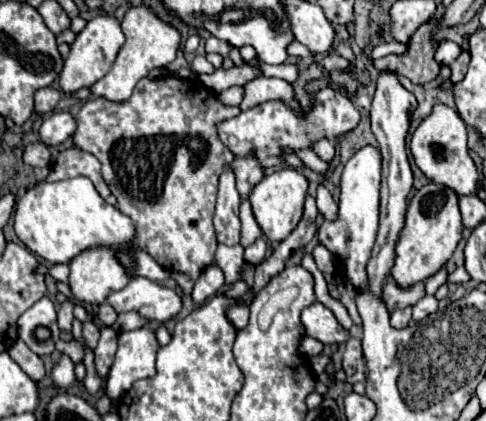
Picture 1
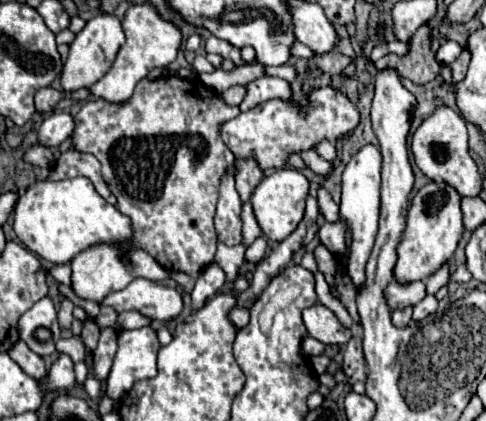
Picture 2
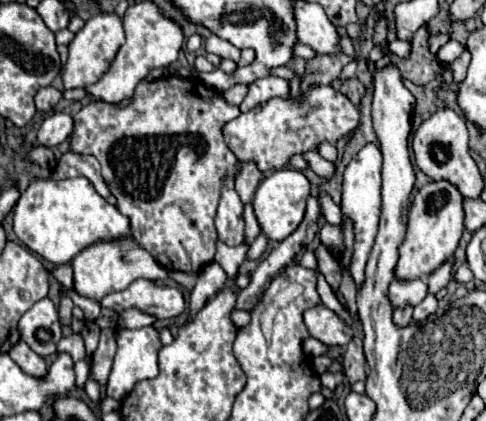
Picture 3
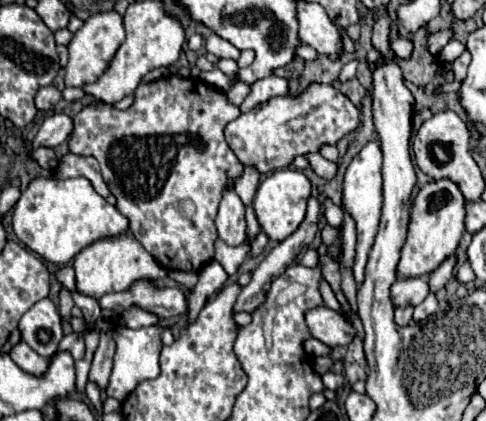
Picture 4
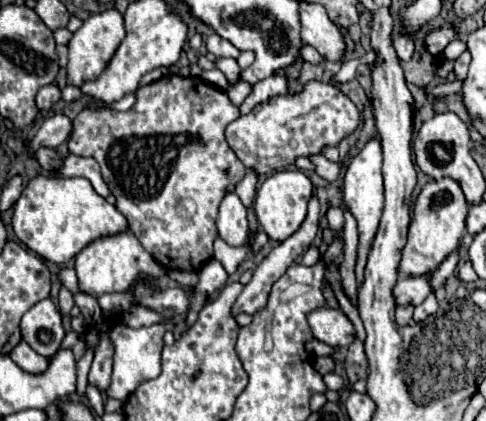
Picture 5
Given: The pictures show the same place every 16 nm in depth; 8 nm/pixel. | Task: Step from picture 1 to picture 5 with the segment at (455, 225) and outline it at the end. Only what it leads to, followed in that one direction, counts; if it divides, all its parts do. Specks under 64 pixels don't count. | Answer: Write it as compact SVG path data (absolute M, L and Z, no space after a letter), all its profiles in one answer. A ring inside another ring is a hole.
M442 178L428 182L418 194L418 200L414 204L408 242L402 250L400 274L422 276L438 268L440 262L460 244L460 238L466 230L466 216L468 216L468 200L464 200L464 192L460 192L460 184L456 184L456 180Z

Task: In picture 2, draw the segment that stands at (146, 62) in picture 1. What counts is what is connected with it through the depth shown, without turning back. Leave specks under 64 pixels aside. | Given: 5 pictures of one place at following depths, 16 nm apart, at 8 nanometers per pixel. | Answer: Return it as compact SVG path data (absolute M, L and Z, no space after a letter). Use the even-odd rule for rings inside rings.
M142 2L142 4L132 4L122 20L122 28L124 34L128 36L128 40L122 44L122 48L116 54L116 60L112 64L112 68L92 86L88 86L88 92L94 98L102 98L106 102L122 102L128 100L136 88L136 84L146 78L146 74L154 68L164 68L168 64L172 64L178 56L178 50L182 46L182 32L176 24L172 24L170 20L164 20L156 6L150 2Z

